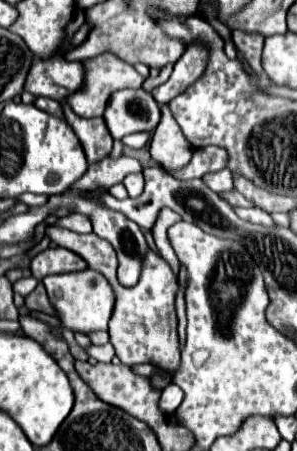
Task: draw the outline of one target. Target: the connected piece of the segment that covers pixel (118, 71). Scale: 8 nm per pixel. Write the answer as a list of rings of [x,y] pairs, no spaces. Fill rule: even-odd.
[[[103,53],[101,57],[85,61],[83,65],[87,69],[85,85],[67,101],[79,117],[101,117],[113,91],[127,87],[135,89],[143,83],[143,77],[133,65],[113,57],[111,53]]]

